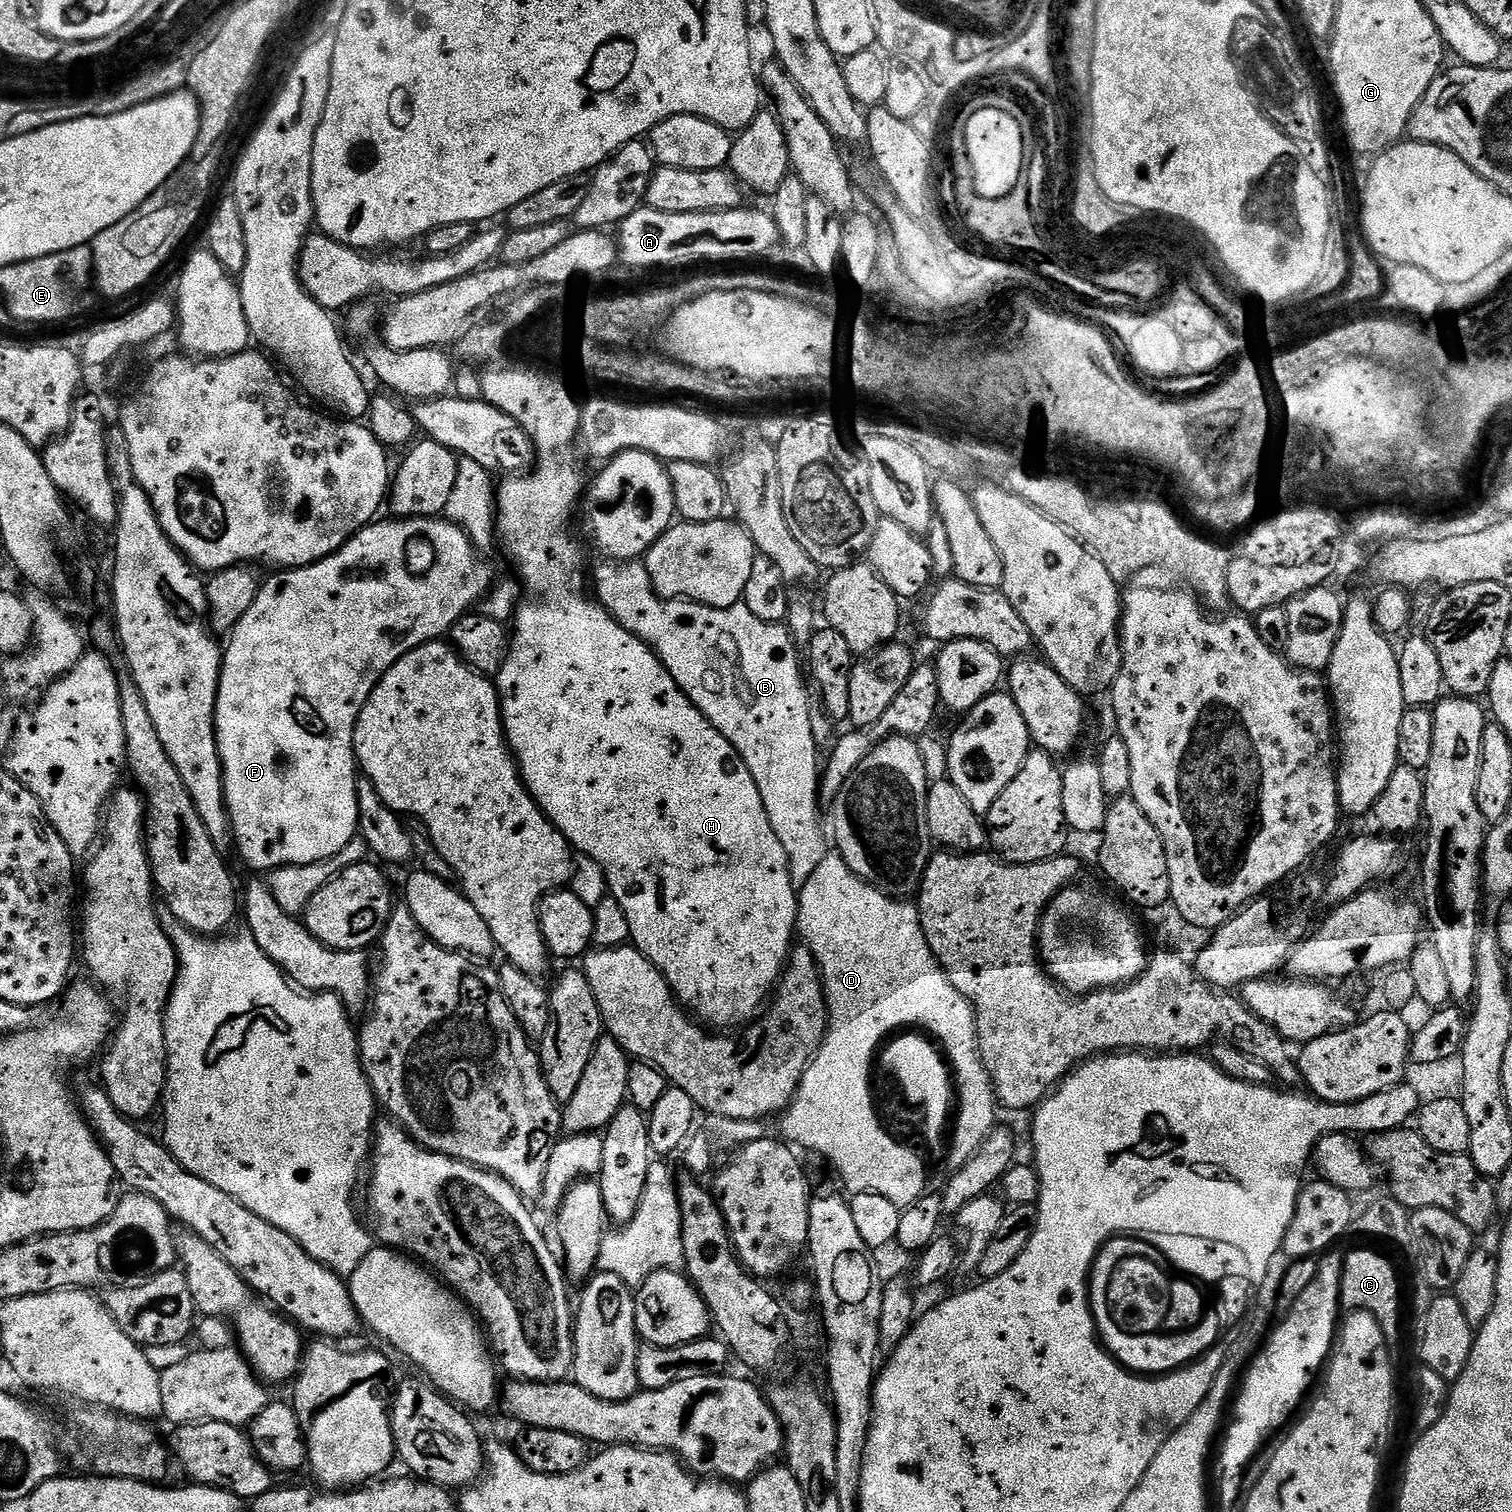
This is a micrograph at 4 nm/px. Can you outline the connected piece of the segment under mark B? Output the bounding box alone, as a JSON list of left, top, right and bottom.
[594,559,830,890]

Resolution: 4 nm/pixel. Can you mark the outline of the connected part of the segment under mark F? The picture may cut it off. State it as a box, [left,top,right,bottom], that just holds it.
[216,516,494,874]

